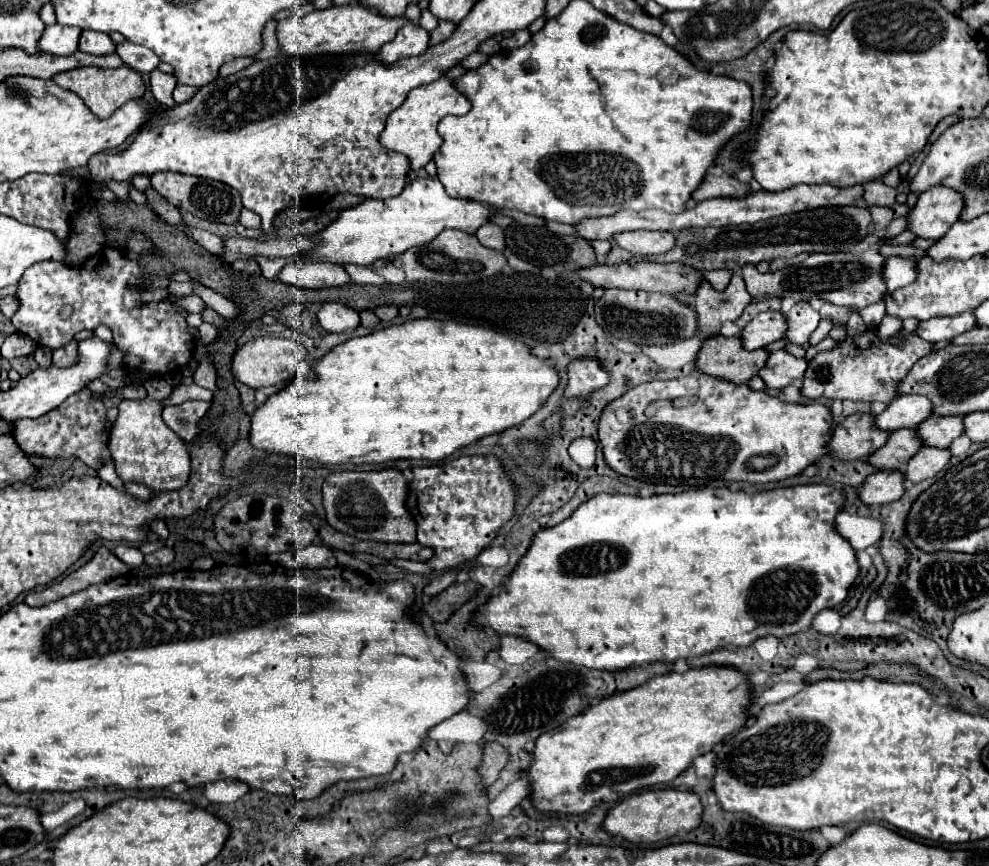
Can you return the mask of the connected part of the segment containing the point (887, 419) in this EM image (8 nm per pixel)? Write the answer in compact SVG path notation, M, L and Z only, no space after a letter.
M898 396L882 414L876 416L876 426L888 432L900 428L916 428L928 416L932 416L932 402L928 402L928 398Z

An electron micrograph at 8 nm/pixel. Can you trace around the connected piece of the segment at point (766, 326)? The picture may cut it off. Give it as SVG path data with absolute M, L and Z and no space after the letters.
M762 312L758 314L742 332L744 348L756 350L764 348L776 340L782 340L788 330L788 320L782 312Z

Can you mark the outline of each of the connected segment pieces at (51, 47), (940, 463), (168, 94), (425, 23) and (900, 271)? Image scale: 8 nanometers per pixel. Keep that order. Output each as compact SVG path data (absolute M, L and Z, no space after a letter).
M52 24L46 26L38 48L44 54L52 54L52 56L68 56L74 54L78 50L78 38L80 38L78 28L68 28L68 26L60 26L60 24Z
M924 446L908 462L908 468L904 472L904 478L910 480L910 482L922 482L926 478L934 478L940 470L944 470L950 464L950 458L952 458L952 454L946 448Z
M160 70L150 72L150 92L154 94L156 102L162 106L176 106L172 98L172 90L176 88L176 78L170 74L164 74Z
M422 8L420 18L418 18L418 26L432 32L436 28L436 24L438 24L438 18L432 18L432 12L428 8Z
M888 258L884 262L884 280L888 292L894 292L896 288L908 286L916 280L916 268L918 264L912 260L902 260L902 258Z

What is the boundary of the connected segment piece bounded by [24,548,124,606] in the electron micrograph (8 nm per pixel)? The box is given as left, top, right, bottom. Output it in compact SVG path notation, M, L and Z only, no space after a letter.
M100 548L100 552L96 552L96 556L86 566L82 566L74 574L68 574L56 586L48 586L42 592L26 594L24 602L28 606L44 606L48 602L66 598L66 596L80 592L92 584L100 584L104 580L112 580L122 574L124 574L124 564L114 554L110 554L106 548Z

